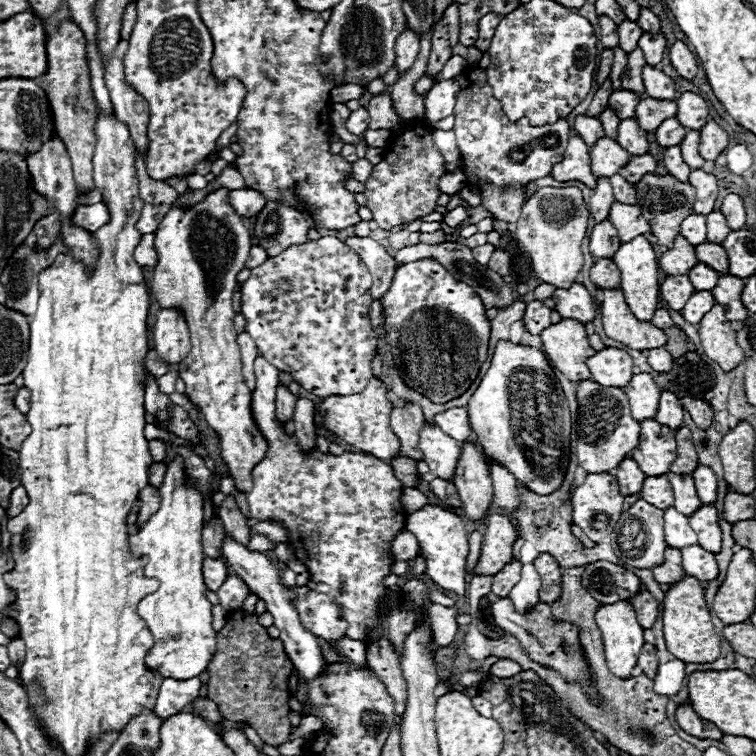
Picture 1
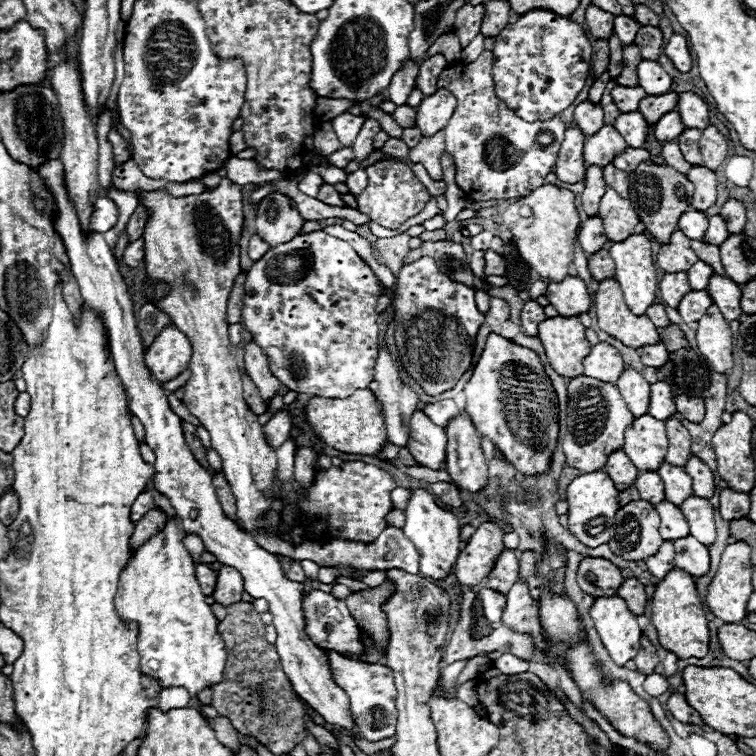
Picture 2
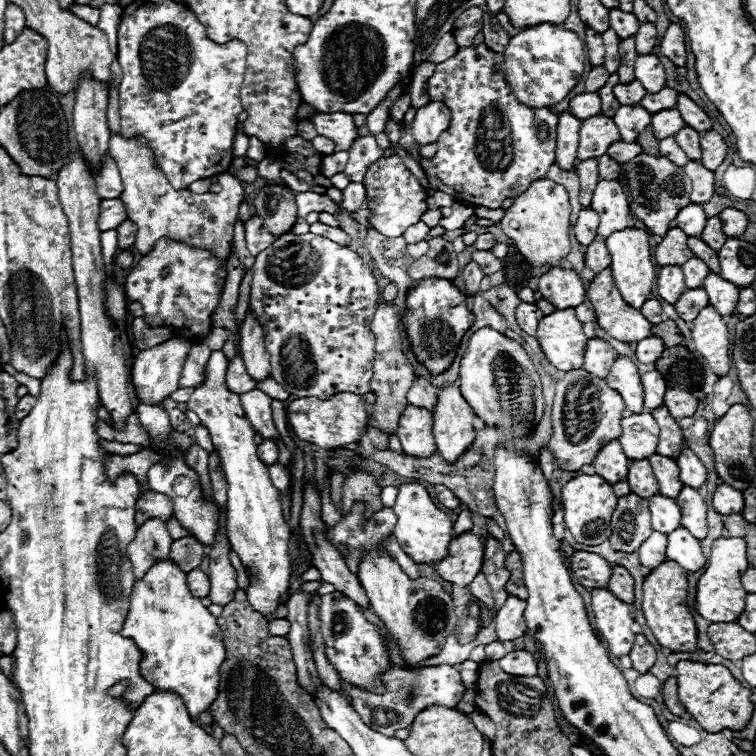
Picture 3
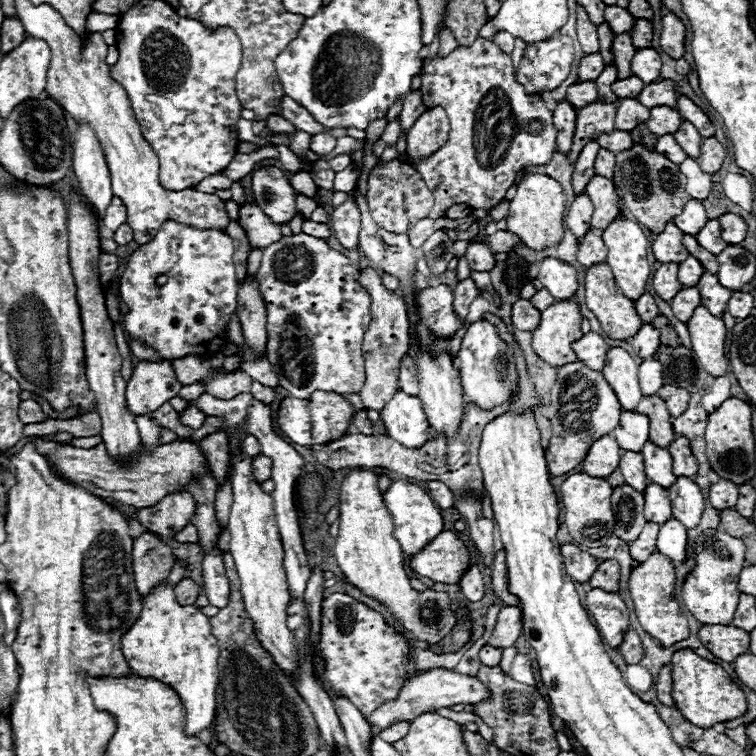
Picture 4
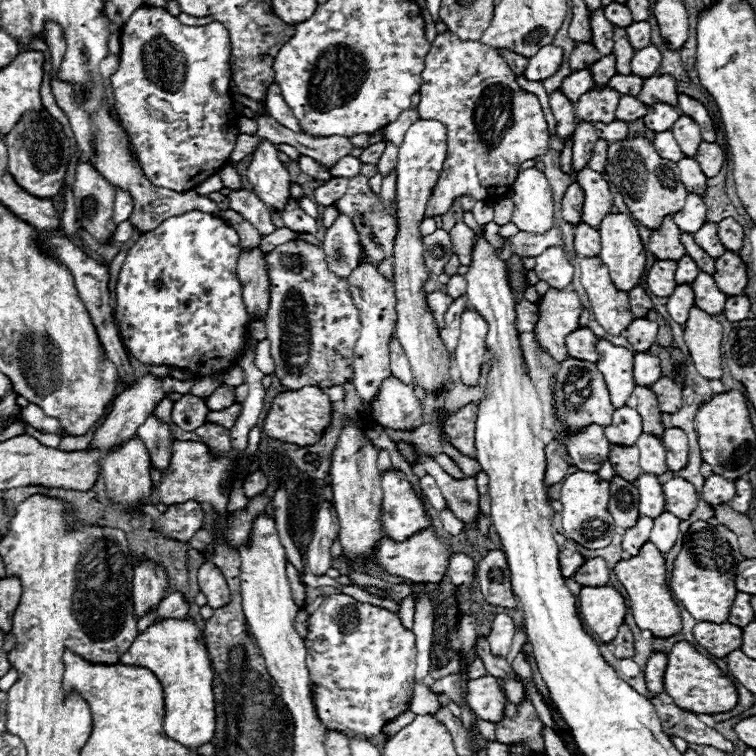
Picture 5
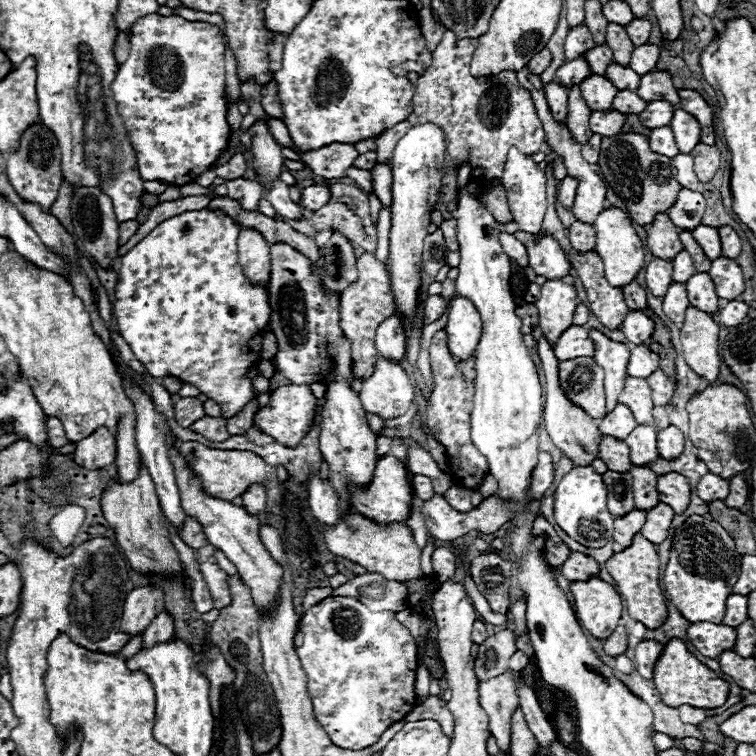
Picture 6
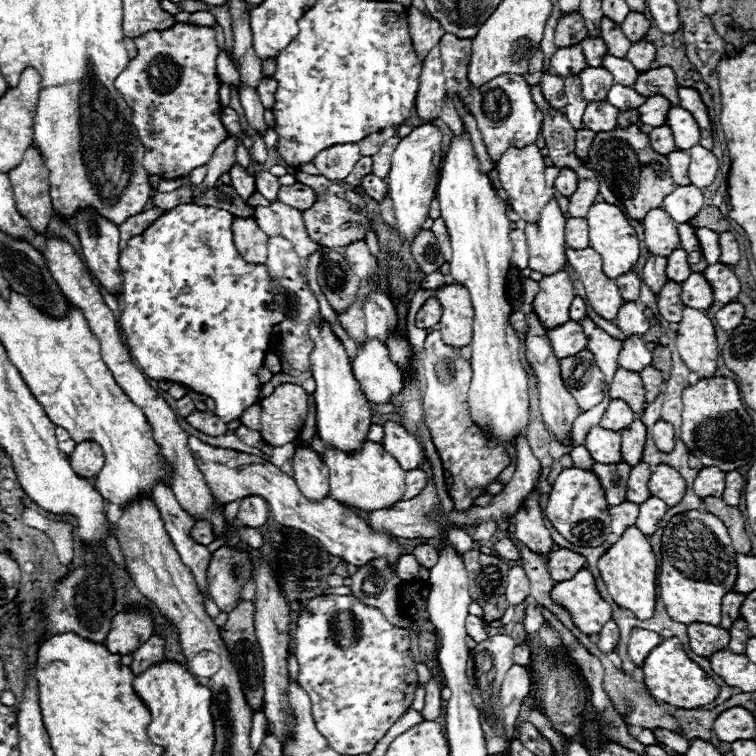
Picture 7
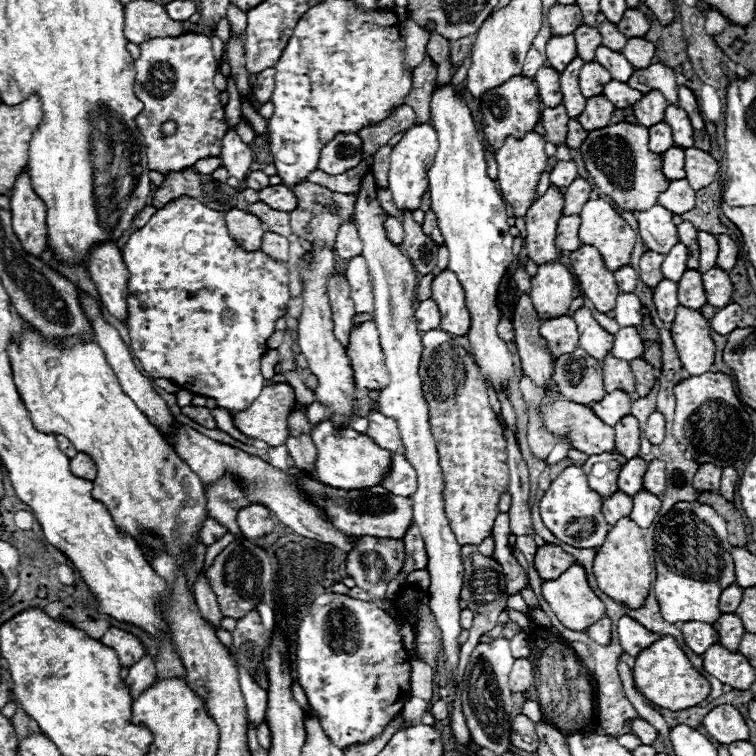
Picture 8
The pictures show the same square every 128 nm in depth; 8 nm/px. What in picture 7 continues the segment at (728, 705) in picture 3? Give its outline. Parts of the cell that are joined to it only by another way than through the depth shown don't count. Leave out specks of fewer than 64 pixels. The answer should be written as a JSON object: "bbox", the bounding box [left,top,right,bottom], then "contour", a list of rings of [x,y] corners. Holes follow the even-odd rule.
{"bbox":[642,638,720,710],"contour":[[[678,638],[662,640],[646,656],[646,660],[642,664],[642,672],[644,672],[644,686],[650,692],[650,696],[666,702],[670,706],[676,706],[676,708],[684,708],[684,710],[700,708],[704,704],[710,704],[720,692],[718,684],[712,678],[708,678],[704,674],[704,670],[686,656]]]}

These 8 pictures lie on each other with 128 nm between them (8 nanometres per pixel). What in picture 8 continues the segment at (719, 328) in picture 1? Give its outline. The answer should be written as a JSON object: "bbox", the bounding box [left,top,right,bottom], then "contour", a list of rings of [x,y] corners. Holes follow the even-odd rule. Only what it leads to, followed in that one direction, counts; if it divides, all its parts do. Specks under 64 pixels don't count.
{"bbox":[670,306,716,376],"contour":[[[678,306],[670,332],[684,370],[688,370],[690,376],[710,372],[716,348],[710,338],[710,326],[706,318],[698,310]]]}

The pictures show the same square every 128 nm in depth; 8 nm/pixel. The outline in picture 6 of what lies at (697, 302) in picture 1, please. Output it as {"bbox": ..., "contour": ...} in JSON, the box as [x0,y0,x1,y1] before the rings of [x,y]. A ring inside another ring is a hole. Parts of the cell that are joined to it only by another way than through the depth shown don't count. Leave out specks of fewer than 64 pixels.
{"bbox":[662,282,690,324],"contour":[[[672,282],[668,286],[668,292],[662,298],[662,310],[664,310],[664,314],[674,324],[682,324],[684,322],[684,312],[686,312],[688,306],[690,306],[690,302],[688,302],[688,294],[686,294],[686,284]]]}

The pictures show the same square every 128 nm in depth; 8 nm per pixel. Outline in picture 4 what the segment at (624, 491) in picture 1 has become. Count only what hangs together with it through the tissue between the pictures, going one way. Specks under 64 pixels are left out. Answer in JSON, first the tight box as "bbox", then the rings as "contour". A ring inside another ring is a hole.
{"bbox":[582,434,622,478],"contour":[[[610,434],[602,436],[600,440],[592,444],[592,448],[588,450],[588,454],[582,460],[584,472],[588,472],[588,476],[606,478],[618,466],[620,456],[622,456],[622,448],[616,444],[616,440]]]}

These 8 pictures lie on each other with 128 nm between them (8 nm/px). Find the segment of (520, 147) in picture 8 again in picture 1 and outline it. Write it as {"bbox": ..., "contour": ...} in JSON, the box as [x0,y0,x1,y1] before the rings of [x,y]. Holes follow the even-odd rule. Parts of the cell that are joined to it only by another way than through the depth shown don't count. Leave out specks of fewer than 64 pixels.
{"bbox":[516,188,588,288],"contour":[[[540,188],[536,190],[526,202],[520,212],[520,220],[516,222],[516,240],[526,255],[532,271],[546,284],[554,284],[556,288],[568,288],[584,262],[582,256],[582,240],[586,236],[586,224],[588,224],[588,206],[582,198],[582,192],[578,188]]]}

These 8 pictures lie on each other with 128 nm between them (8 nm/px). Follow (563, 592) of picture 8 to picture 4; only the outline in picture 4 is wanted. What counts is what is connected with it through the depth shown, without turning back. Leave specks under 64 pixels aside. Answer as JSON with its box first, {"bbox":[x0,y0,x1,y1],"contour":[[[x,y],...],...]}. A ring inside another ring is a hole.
{"bbox":[584,588,628,648],"contour":[[[592,588],[586,592],[584,608],[600,632],[602,640],[616,648],[620,646],[626,630],[628,630],[628,606],[616,592],[606,592],[600,588]]]}

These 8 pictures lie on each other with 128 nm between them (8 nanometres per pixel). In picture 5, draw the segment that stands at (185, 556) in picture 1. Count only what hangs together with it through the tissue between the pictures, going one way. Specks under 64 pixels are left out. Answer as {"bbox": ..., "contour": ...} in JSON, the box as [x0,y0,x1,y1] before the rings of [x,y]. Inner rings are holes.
{"bbox":[120,620,216,750],"contour":[[[164,620],[152,624],[144,634],[132,642],[128,652],[120,656],[122,664],[136,664],[148,668],[164,690],[164,732],[170,740],[184,744],[188,750],[198,750],[208,744],[216,728],[212,666],[196,624],[184,620]]]}

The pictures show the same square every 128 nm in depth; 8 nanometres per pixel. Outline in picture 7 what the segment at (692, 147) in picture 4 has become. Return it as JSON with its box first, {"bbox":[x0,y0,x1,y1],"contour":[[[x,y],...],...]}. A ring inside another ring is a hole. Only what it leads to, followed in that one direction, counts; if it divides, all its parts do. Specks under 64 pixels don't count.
{"bbox":[668,106,700,150],"contour":[[[672,106],[668,110],[668,122],[674,134],[674,142],[678,150],[690,150],[692,146],[698,144],[700,140],[700,128],[696,124],[696,120],[692,120],[692,116],[688,116],[688,112],[684,112],[684,108],[680,106]]]}

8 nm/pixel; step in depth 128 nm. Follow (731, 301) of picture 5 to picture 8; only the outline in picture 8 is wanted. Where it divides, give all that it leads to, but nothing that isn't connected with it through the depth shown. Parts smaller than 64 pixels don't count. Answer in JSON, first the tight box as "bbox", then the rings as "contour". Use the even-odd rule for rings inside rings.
{"bbox":[710,302,742,336],"contour":[[[732,302],[732,304],[720,308],[720,310],[714,314],[710,326],[712,326],[714,332],[726,336],[726,334],[730,334],[732,330],[738,328],[738,322],[740,322],[740,320],[742,320],[742,308]]]}

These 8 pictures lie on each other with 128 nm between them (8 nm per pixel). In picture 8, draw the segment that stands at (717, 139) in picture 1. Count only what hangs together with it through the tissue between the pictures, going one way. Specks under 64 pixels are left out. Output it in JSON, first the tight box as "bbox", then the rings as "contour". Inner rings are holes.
{"bbox":[686,148,718,190],"contour":[[[686,148],[686,180],[690,184],[692,190],[700,190],[704,186],[708,186],[710,182],[714,182],[716,172],[718,172],[718,164],[716,160],[708,154],[702,152],[698,148]]]}

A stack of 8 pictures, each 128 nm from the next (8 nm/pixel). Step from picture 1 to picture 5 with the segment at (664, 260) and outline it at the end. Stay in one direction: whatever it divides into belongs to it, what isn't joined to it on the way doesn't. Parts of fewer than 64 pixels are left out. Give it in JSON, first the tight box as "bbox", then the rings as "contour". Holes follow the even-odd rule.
{"bbox":[650,216,686,260],"contour":[[[666,216],[662,220],[662,226],[656,228],[650,236],[650,252],[658,258],[658,260],[680,260],[686,250],[680,244],[680,228],[672,222],[670,216]]]}

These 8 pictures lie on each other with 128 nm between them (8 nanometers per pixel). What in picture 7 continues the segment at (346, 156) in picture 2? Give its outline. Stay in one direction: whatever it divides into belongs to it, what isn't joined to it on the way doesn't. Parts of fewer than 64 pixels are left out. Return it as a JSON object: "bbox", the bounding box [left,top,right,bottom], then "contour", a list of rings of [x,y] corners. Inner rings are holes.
{"bbox":[362,174,388,202],"contour":[[[374,174],[364,176],[364,180],[362,180],[362,188],[364,188],[366,196],[374,198],[376,202],[382,202],[382,200],[388,196],[388,184],[386,184],[384,180],[380,180],[378,176],[374,176]]]}

